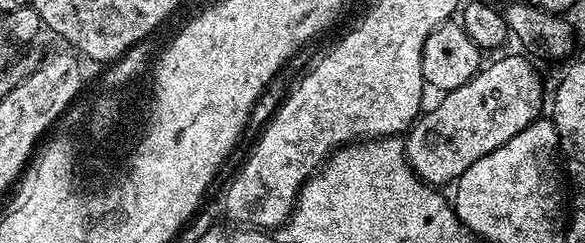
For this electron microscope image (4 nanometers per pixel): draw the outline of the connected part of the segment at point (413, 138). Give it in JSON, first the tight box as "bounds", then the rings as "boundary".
{"bounds":[403,54,546,188],"boundary":[[[508,54],[489,66],[487,63],[470,81],[447,91],[433,110],[425,109],[412,123],[403,139],[404,157],[421,182],[433,188],[455,183],[470,164],[494,148],[502,148],[506,140],[514,140],[518,132],[541,117],[540,109],[546,106],[544,86],[532,67],[533,59],[520,54]]]}

